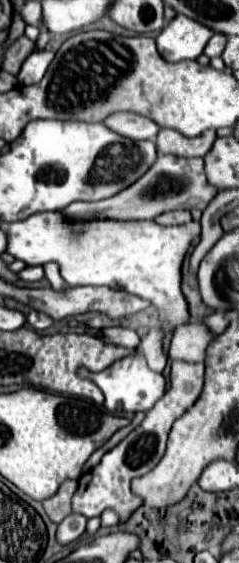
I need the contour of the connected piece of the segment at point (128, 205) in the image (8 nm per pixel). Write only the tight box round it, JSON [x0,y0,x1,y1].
[62,154,218,220]

